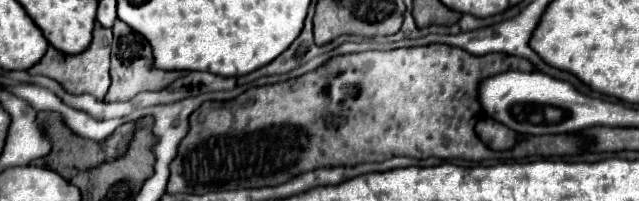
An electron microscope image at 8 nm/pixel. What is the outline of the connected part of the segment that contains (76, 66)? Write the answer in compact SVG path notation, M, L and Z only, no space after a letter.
M100 24L94 26L94 38L92 44L78 56L66 56L62 52L58 52L56 48L48 48L48 52L44 54L44 58L32 66L28 72L34 74L42 74L48 78L54 78L56 82L62 84L62 88L66 88L66 92L78 96L78 94L92 94L98 100L104 100L108 88L110 88L110 74L108 74L108 66L110 66L110 44L112 44L112 30L102 28Z

